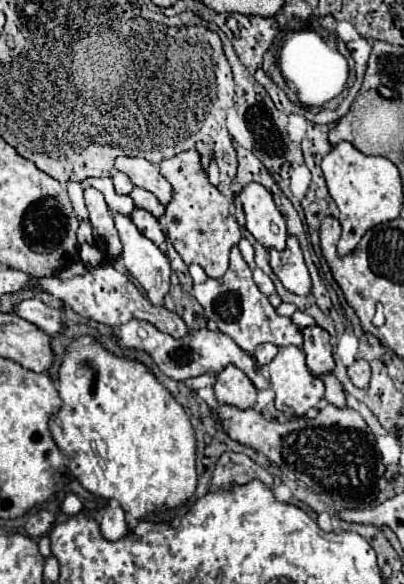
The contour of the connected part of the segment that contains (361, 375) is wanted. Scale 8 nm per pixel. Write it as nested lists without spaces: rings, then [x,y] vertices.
[[[355,360],[349,368],[347,368],[347,374],[351,378],[351,382],[357,386],[357,388],[365,388],[371,380],[371,368],[365,360]]]

